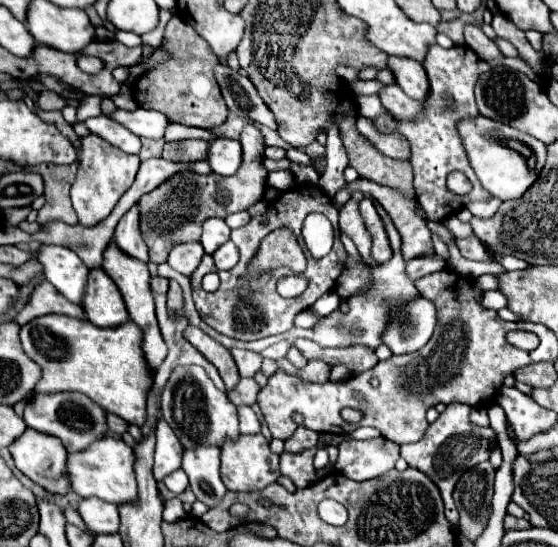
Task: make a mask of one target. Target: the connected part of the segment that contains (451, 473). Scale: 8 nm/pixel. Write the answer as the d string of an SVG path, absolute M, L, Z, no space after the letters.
M449 404L447 410L433 424L429 424L425 436L419 442L401 446L401 456L405 458L405 462L411 468L425 472L439 486L443 502L445 502L445 516L453 524L453 528L459 526L459 514L457 514L455 502L451 498L457 480L469 468L477 466L479 462L489 460L491 450L497 446L497 434L493 432L493 428L483 428L483 426L473 424L469 420L469 412L471 412L471 407L465 406L465 404Z

